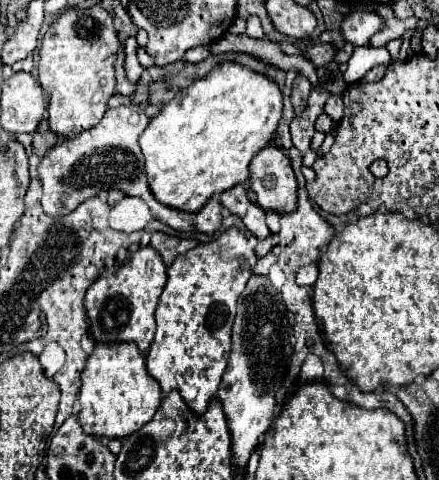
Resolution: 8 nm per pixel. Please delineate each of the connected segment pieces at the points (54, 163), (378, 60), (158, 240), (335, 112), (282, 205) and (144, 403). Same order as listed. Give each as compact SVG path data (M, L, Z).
M130 102L118 108L108 108L104 118L94 128L52 146L38 166L38 178L42 182L42 210L48 216L66 216L88 198L98 196L102 190L122 190L126 196L142 198L148 204L152 216L174 230L200 230L206 234L218 230L222 222L222 204L218 198L210 198L196 214L174 210L156 202L146 182L144 156L138 146L138 138L148 122L150 116L146 114L146 106L142 102Z
M370 46L356 48L343 77L348 84L356 83L358 78L364 76L370 68L374 68L374 66L386 66L388 68L390 64L392 64L392 56L388 54L386 48L370 48Z
M154 232L150 246L156 248L162 254L166 266L170 266L176 256L180 256L180 254L188 252L190 248L198 246L198 240L182 240L182 238L176 238L176 236L162 234L162 232Z
M330 96L326 106L324 106L324 112L332 118L332 120L340 120L342 114L344 114L344 104L342 104L342 96Z
M266 146L254 156L250 164L250 182L250 190L254 190L260 208L270 208L280 214L296 210L296 176L292 172L290 158L282 148Z
M98 342L82 372L82 386L78 394L80 424L84 432L98 438L126 438L154 416L160 406L160 398L162 390L148 374L144 356L134 342Z

